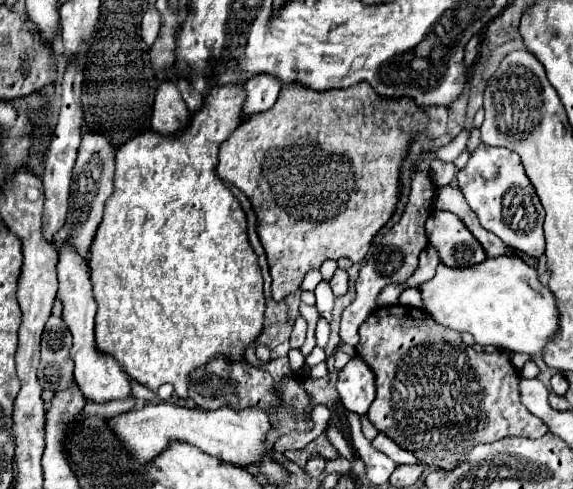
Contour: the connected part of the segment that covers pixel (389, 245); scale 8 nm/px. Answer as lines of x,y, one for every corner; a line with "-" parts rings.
419,171
413,175
411,179
411,193
409,193
409,203
405,207
405,213
401,217
401,221
397,225
393,225
393,229
379,241
379,245
375,247
377,253
373,253
367,263
361,267
359,271
359,279
355,283
355,289
357,289
357,297
355,301
343,311
343,317
341,317
341,329
339,329
339,335
343,339
343,343
351,345
351,347
357,347
359,343
359,325
373,313
373,309
377,307
377,297
379,293
391,285
391,283
405,283
417,269
419,265
419,253
429,245
427,241
427,235
425,235
425,219
433,213
433,195
435,195
435,189
433,189
433,181
429,177
429,173
425,171

